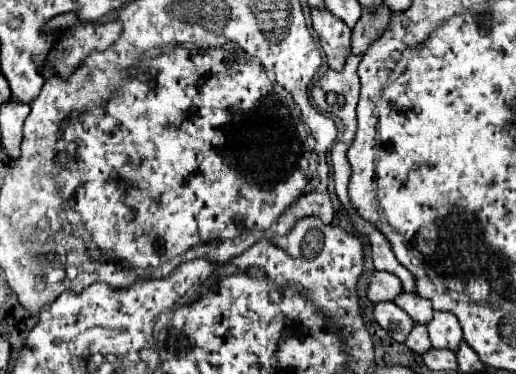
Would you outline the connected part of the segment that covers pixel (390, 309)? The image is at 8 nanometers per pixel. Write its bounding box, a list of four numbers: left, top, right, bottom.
[375,302,413,342]

